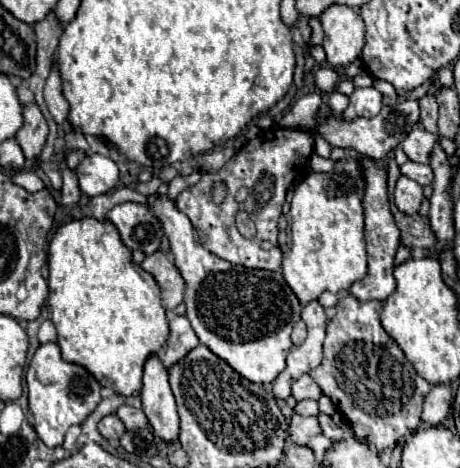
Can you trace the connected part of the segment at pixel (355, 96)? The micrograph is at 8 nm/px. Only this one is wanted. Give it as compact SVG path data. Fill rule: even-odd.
M369 86L369 88L355 88L353 94L349 96L349 106L347 110L343 112L343 118L351 120L351 118L359 118L359 116L365 116L365 118L371 118L375 114L379 114L379 110L383 108L383 94Z

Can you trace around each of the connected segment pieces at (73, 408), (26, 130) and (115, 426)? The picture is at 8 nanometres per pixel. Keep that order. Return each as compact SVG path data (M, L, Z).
M47 342L37 348L27 368L25 382L29 390L29 410L35 418L35 432L49 448L59 446L65 438L67 428L73 424L83 424L85 418L101 402L101 384L87 368L65 362L61 358L61 348L57 342Z
M27 104L23 108L23 126L17 132L15 140L21 146L25 158L37 158L45 146L45 138L47 138L47 122L41 114L41 110L37 108L37 104Z
M109 414L99 422L99 432L107 438L107 440L117 440L123 436L125 426L123 422L117 418L117 414Z

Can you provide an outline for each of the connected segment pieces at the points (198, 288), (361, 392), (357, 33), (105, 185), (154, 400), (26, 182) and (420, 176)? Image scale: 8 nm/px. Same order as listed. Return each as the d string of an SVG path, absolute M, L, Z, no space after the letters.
M149 194L147 196L149 208L153 214L161 220L165 228L165 236L169 238L171 252L175 258L175 266L179 268L183 280L185 280L185 306L187 306L187 318L197 332L201 344L205 344L213 354L223 358L235 372L239 372L243 378L255 384L271 384L283 370L285 370L285 356L293 348L291 342L291 330L301 318L301 304L297 296L291 292L289 284L283 280L281 272L271 272L271 270L253 270L245 266L231 264L211 252L207 252L195 228L191 226L189 218L179 212L175 202L163 194Z
M351 294L337 304L337 314L327 324L323 362L311 372L323 394L343 412L355 436L365 436L375 450L393 450L397 440L421 426L421 406L431 390L415 368L403 360L403 352L379 324L383 302L357 302Z
M331 4L321 14L325 30L323 48L331 66L347 66L361 56L365 44L363 18L345 4Z
M101 154L87 156L77 166L77 176L79 176L79 188L89 196L107 194L119 184L117 164Z
M151 354L143 368L143 388L141 388L143 412L151 422L155 434L165 440L177 440L179 436L179 416L175 408L175 398L169 388L167 368L159 360L159 354Z
M18 172L12 177L12 182L25 188L31 193L45 188L42 180L33 172Z
M407 160L403 166L399 166L399 170L403 176L415 180L421 186L433 184L433 172L431 172L431 166L427 166L427 164L417 164L417 162Z

